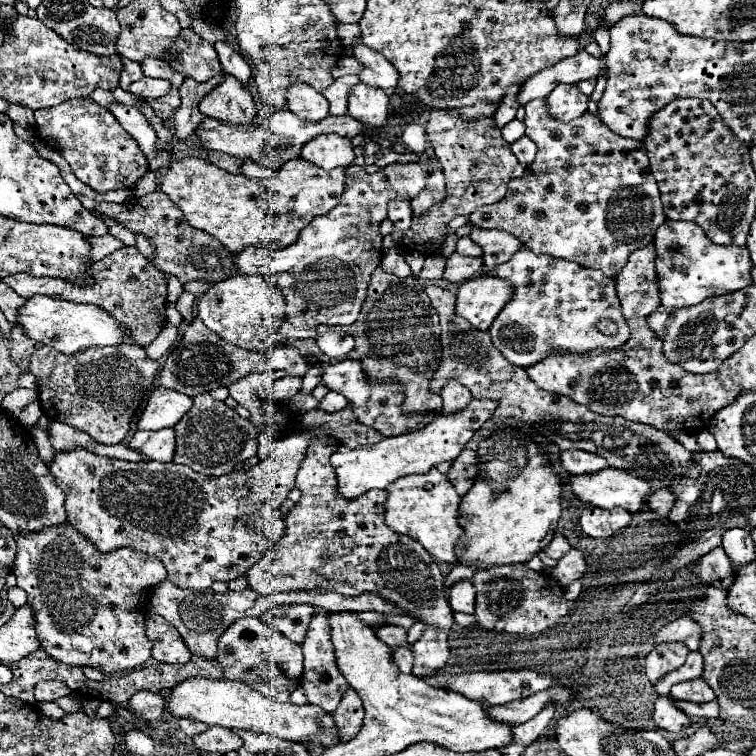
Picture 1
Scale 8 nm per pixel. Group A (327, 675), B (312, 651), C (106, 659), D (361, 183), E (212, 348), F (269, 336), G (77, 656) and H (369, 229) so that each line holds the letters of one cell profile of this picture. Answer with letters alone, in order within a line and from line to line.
A B
C G
D H
E
F

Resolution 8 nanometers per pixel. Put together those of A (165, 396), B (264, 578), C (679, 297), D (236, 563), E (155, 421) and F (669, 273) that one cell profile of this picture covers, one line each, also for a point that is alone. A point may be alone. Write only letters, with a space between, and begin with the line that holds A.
A E
B
C F
D

